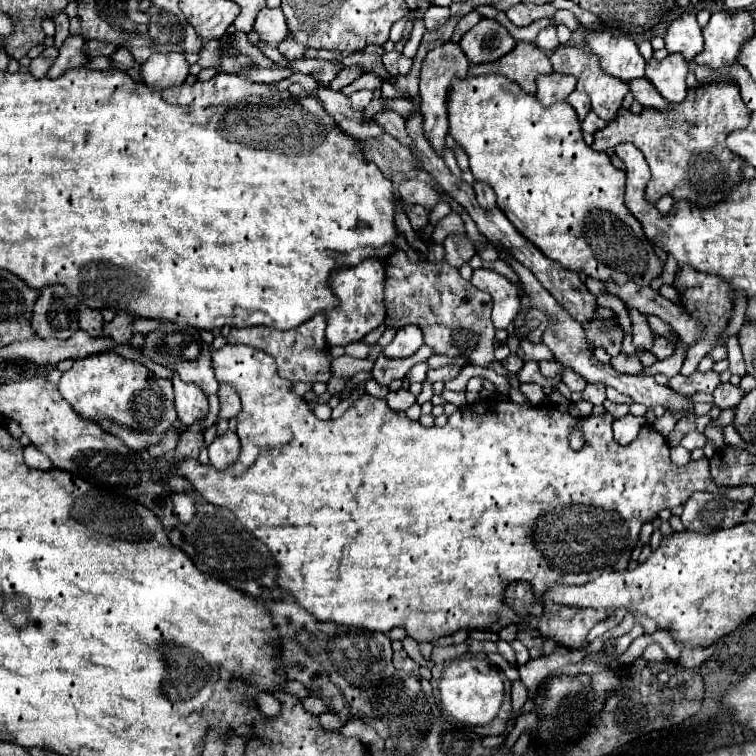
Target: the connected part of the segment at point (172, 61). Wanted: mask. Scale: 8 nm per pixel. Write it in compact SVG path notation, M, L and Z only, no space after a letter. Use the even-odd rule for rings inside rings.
M181 52L153 54L141 66L141 80L149 88L171 88L181 86L189 76L189 64Z

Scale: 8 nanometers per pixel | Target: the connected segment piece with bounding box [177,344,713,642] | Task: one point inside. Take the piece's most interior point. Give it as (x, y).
(375, 521)

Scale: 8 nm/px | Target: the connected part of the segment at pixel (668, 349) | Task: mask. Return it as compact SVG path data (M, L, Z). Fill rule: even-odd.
M653 334L653 346L651 346L651 352L663 360L667 356L671 356L679 344L679 338L665 338L665 336L659 336L659 334Z

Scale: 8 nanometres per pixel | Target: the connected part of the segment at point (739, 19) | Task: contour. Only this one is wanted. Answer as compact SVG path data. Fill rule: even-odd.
M747 10L715 12L703 28L705 48L693 58L693 62L699 66L709 66L711 70L731 66L737 60L741 46L753 34L753 20Z

